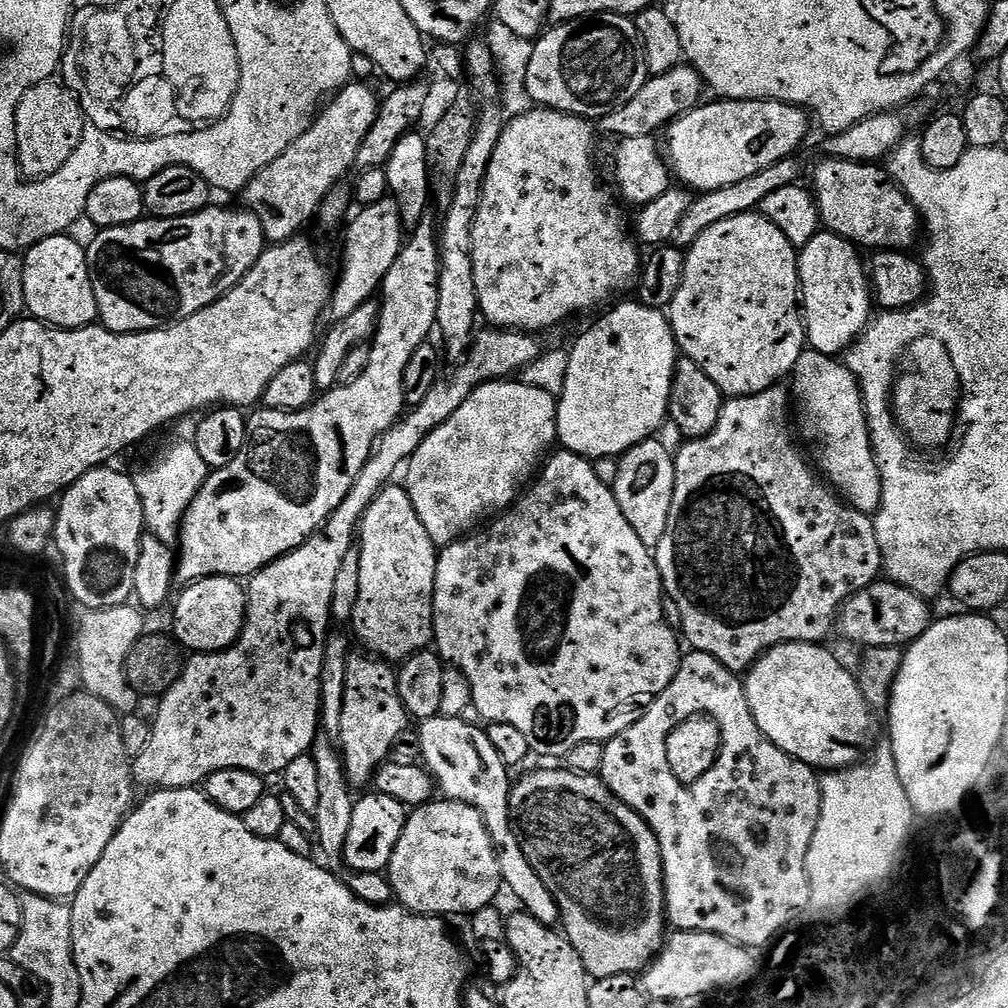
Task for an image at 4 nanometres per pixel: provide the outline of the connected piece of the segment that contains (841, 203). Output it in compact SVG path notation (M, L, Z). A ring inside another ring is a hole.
M824 158L812 176L810 188L816 197L821 225L861 249L903 252L911 249L916 231L921 231L919 212L879 163L859 164L853 160Z

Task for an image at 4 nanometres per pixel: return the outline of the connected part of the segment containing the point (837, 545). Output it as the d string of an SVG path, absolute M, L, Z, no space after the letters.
M784 386L767 388L753 396L725 399L716 429L708 436L683 443L674 456L676 477L674 502L670 502L670 522L666 522L666 534L662 534L662 542L658 542L654 549L664 591L667 596L674 598L674 602L678 602L678 611L682 613L683 639L688 639L695 651L710 654L710 658L722 662L722 666L737 674L747 673L759 656L763 656L771 648L777 648L779 644L819 644L827 641L827 636L837 627L840 610L845 602L858 590L876 583L882 572L873 517L867 512L849 508L835 491L825 487L813 465L806 459L794 432L792 437L792 432L788 429L788 416L790 420L790 392Z

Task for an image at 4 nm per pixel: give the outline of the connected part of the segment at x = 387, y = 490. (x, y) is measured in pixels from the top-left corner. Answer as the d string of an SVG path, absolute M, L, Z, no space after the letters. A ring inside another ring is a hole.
M393 482L381 488L379 494L374 498L374 502L370 502L370 506L366 510L366 514L360 517L360 530L358 533L358 547L361 552L361 565L359 567L359 591L358 600L354 605L354 612L350 621L352 628L351 635L361 640L365 644L369 653L375 654L385 662L403 662L409 660L415 652L425 651L433 643L434 640L434 578L436 577L436 558L438 549L434 541L430 538L430 534L426 534L426 526L422 526L422 522L418 518L418 510L414 510L414 502L410 498L407 487L398 486L399 483Z

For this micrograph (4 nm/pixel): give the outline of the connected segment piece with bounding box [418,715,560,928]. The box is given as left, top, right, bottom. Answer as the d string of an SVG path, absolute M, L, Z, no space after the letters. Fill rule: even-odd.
M435 716L429 720L419 721L420 728L420 756L423 767L432 773L435 787L440 788L445 797L450 800L457 800L463 804L469 804L486 822L486 830L492 839L492 845L496 848L496 857L500 867L500 878L505 889L508 888L516 895L516 900L523 911L529 912L538 922L542 922L548 928L556 928L560 924L560 911L546 886L542 886L542 878L534 874L534 866L526 862L526 854L522 854L522 846L512 829L510 822L510 810L508 809L508 795L512 793L513 781L508 780L508 768L496 749L496 744L483 732L483 727L471 724L459 716Z

